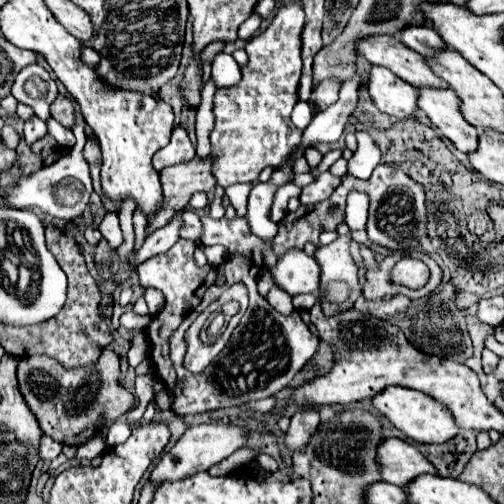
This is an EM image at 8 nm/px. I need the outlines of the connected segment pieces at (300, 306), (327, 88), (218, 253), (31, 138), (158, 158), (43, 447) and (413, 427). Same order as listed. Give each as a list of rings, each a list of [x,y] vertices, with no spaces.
[[[302,294],[292,297],[295,309],[307,311],[315,304],[316,298],[312,294]]]
[[[325,80],[325,84],[319,84],[311,92],[307,104],[311,106],[311,110],[325,110],[325,108],[329,108],[329,104],[337,102],[339,88],[341,88],[341,84],[337,84],[337,80]]]
[[[203,246],[203,252],[211,266],[219,266],[225,260],[225,248],[221,246]]]
[[[33,118],[33,120],[25,122],[23,133],[24,139],[27,140],[27,146],[31,148],[37,140],[41,140],[47,134],[47,126],[45,126],[43,120]]]
[[[175,126],[171,142],[153,156],[153,168],[161,170],[165,166],[189,162],[195,156],[197,156],[197,152],[195,152],[195,146],[193,146],[187,130],[183,126]]]
[[[41,436],[41,442],[39,442],[39,456],[41,460],[55,460],[59,454],[61,454],[61,444],[55,442],[53,438],[49,436]]]
[[[387,386],[371,398],[371,404],[407,438],[421,444],[443,444],[459,432],[459,428],[453,424],[453,418],[449,416],[449,410],[419,390],[409,390],[405,386]]]

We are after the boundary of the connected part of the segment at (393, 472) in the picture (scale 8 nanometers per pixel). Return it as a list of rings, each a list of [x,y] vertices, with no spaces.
[[[385,438],[377,446],[377,464],[383,480],[405,486],[413,476],[423,472],[435,472],[425,456],[409,442],[399,438]]]

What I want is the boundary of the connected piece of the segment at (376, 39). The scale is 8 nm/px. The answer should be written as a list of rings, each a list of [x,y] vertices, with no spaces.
[[[367,36],[365,40],[359,38],[355,42],[355,50],[365,56],[371,64],[379,64],[389,68],[395,76],[401,80],[417,86],[447,86],[443,80],[437,80],[433,72],[429,72],[429,66],[425,64],[425,58],[405,44],[397,40],[395,36]]]

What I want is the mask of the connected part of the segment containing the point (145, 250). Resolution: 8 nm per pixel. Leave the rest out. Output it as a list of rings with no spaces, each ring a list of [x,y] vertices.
[[[183,210],[179,214],[175,214],[165,228],[157,228],[155,232],[151,232],[145,238],[145,244],[141,246],[141,252],[135,254],[135,260],[131,260],[131,256],[127,258],[129,266],[137,268],[137,264],[141,264],[141,260],[145,260],[149,256],[155,256],[155,254],[167,252],[179,240],[179,230],[181,228],[183,228]]]

